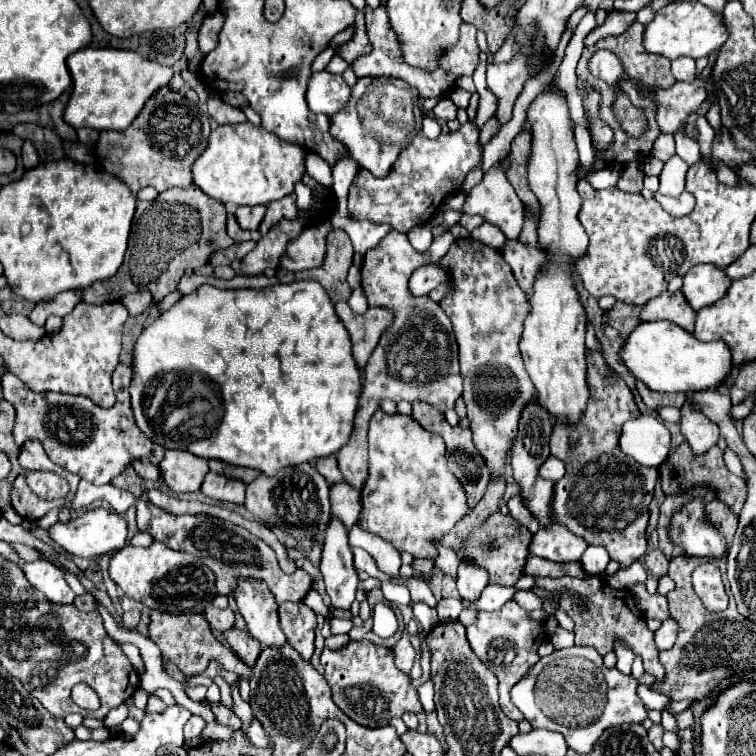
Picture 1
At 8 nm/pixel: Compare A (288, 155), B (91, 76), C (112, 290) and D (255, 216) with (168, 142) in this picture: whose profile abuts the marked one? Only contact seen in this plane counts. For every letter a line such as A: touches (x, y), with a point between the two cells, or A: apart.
A: touches (199, 156)
B: touches (136, 116)
C: touches (176, 187)
D: apart

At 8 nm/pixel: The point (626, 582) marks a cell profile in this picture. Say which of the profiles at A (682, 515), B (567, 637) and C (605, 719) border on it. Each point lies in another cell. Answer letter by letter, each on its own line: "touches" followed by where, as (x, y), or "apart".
A: apart
B: apart
C: apart

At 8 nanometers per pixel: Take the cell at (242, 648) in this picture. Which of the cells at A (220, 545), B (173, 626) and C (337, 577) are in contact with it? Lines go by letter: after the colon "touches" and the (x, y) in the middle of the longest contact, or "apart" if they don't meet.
A: apart
B: touches (239, 657)
C: apart

